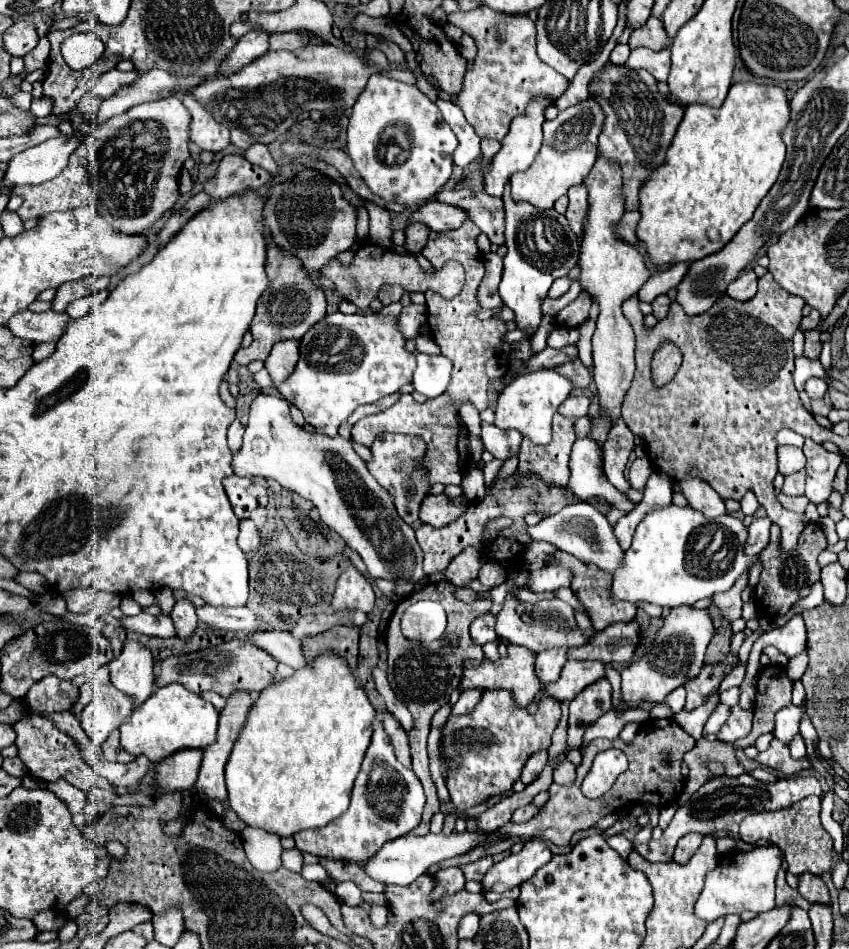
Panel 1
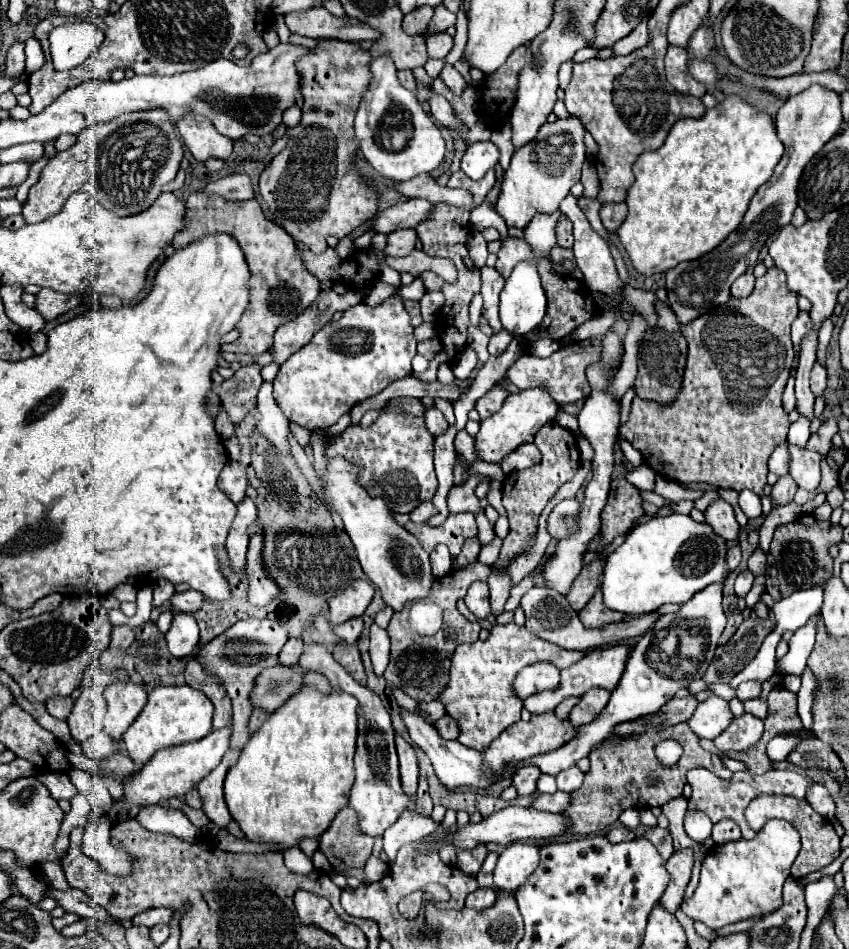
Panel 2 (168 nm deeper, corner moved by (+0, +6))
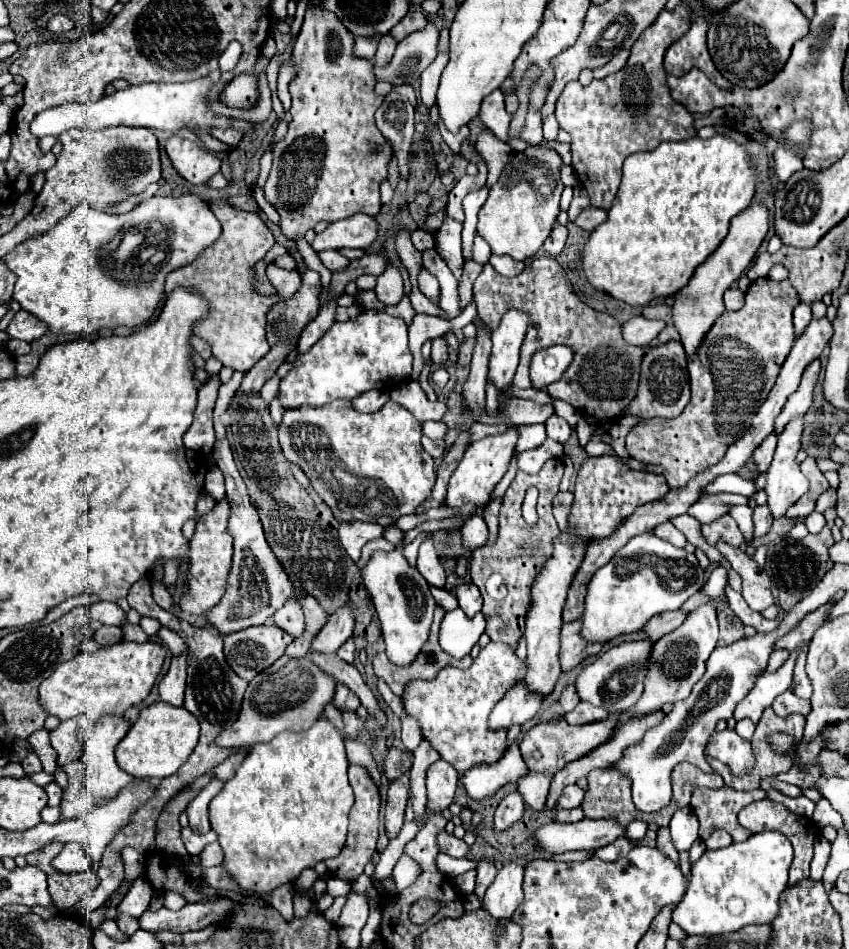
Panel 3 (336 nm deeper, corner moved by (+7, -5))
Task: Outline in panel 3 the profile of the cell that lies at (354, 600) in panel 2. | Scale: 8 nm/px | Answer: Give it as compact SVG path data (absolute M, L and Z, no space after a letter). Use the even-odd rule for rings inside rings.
M345 603L345 607L337 609L325 627L317 633L313 639L311 647L313 651L321 653L335 653L351 635L353 635L353 625L355 625L355 613L353 613L353 603Z

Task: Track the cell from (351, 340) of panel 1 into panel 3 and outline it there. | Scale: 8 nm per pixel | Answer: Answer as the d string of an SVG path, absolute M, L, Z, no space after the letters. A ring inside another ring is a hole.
M363 311L353 321L335 323L307 353L299 353L295 357L293 367L281 379L277 399L281 401L285 411L291 411L291 409L297 409L303 405L321 407L335 399L355 399L371 389L391 391L397 383L403 383L411 377L411 369L413 369L413 355L411 355L409 343L407 343L405 321L399 317L391 317L383 311Z

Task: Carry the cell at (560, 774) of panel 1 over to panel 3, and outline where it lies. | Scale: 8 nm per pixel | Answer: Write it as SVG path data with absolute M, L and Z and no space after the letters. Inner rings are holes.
M569 785L569 787L565 787L565 791L561 793L561 799L557 801L557 807L561 807L561 809L575 809L575 807L581 805L583 795L585 795L585 791L583 791L581 787Z

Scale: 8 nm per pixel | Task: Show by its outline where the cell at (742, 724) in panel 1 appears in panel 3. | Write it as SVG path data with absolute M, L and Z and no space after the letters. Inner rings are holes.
M725 729L723 733L713 735L709 745L705 747L705 753L713 759L719 759L725 763L733 775L745 775L753 769L753 749L751 741L737 735L733 729Z

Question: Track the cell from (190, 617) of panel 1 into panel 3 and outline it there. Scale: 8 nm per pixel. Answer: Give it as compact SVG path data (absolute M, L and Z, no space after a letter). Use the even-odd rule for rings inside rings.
M187 653L175 655L171 659L171 667L159 683L159 695L163 701L183 707L183 691L185 691L185 675L187 673Z

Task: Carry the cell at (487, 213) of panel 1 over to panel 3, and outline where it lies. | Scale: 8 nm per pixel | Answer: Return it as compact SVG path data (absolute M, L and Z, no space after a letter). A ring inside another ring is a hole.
M537 255L535 261L525 265L525 269L517 277L503 277L487 263L473 285L473 293L479 317L491 329L499 325L499 319L509 305L524 311L529 309L531 313L529 331L525 335L525 343L521 345L520 360L513 379L515 387L531 387L529 363L537 351L557 344L567 345L573 347L573 363L557 383L551 383L547 387L547 393L553 399L571 403L585 415L595 417L597 423L603 417L607 417L609 421L621 417L621 409L635 397L639 363L645 349L627 345L621 339L621 325L617 327L617 321L611 315L593 311L583 301L579 301L571 285L563 277L563 267L553 257Z

